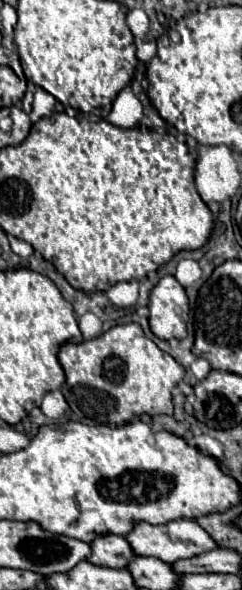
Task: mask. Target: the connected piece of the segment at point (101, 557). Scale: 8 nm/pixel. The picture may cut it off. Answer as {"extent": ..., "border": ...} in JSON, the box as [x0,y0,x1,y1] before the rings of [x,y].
{"extent":[86,535,134,569],"border":[[[100,535],[90,543],[92,553],[86,557],[92,565],[124,569],[126,563],[134,557],[130,545],[120,535]]]}

